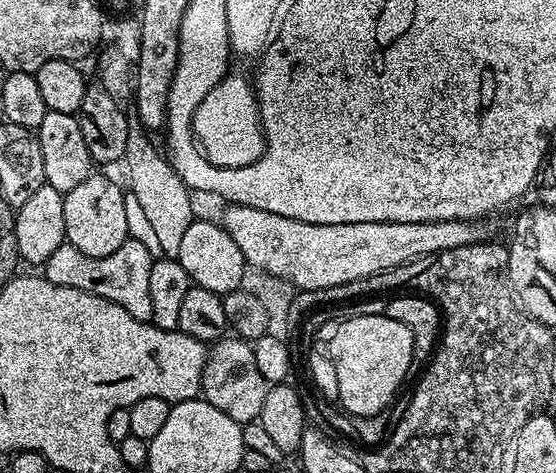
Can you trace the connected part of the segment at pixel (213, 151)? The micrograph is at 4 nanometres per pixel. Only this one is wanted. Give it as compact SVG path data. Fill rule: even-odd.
M227 74L216 86L212 86L212 90L204 94L200 106L196 106L192 136L201 155L206 156L210 164L221 168L243 168L259 160L264 137L253 83L242 76Z

